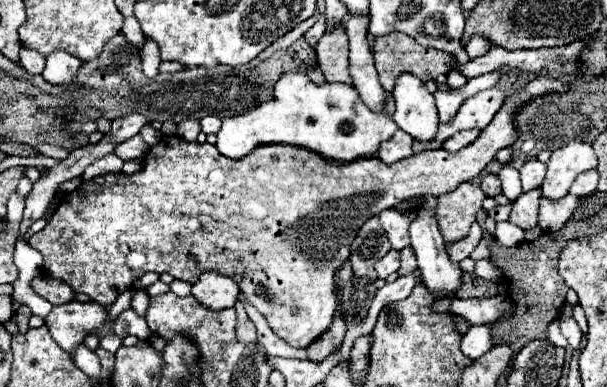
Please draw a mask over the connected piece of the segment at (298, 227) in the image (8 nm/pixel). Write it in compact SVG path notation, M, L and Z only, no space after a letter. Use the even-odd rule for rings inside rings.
M536 78L532 80L526 90L522 90L518 96L512 96L504 102L504 106L498 110L498 116L494 116L494 120L482 130L482 134L472 142L468 144L466 148L458 150L458 152L446 152L444 148L438 148L438 150L426 150L426 152L420 152L420 154L412 154L410 158L406 160L400 160L392 166L386 166L382 164L382 160L378 158L360 158L360 160L354 160L354 162L348 162L348 164L338 164L338 162L332 162L332 160L326 160L322 158L320 154L316 152L310 152L306 148L298 148L298 146L286 146L286 144L266 144L266 146L258 146L256 150L252 150L246 158L242 160L230 160L226 156L222 156L216 146L212 144L198 144L198 142L188 142L184 138L178 138L178 136L162 136L158 140L158 144L154 144L146 156L146 164L140 172L132 174L132 176L126 176L126 174L104 174L104 176L96 176L92 178L90 182L82 182L74 192L68 192L62 196L62 202L60 206L56 208L56 212L52 214L52 220L50 224L32 234L28 244L32 248L36 248L42 256L44 256L44 266L42 266L42 274L44 276L50 276L54 280L60 280L60 282L66 282L76 294L86 294L90 296L92 300L100 302L100 304L112 304L116 300L116 296L124 290L128 290L132 286L132 282L136 278L140 278L144 272L156 272L156 274L162 274L162 272L168 272L172 274L174 278L180 278L180 280L188 280L190 284L194 284L194 280L198 280L200 274L204 272L218 272L218 274L230 274L232 280L238 284L240 288L240 294L258 308L258 312L262 312L262 316L266 316L266 320L270 322L272 330L282 336L288 344L292 346L300 346L300 348L306 348L314 338L318 338L332 322L332 314L334 314L334 272L342 266L342 262L350 256L350 244L354 240L354 236L358 234L360 226L370 218L370 216L376 216L380 214L382 210L386 208L394 208L396 204L404 202L404 200L410 200L410 198L430 198L430 196L442 196L454 188L458 188L458 184L462 182L468 182L472 178L476 178L496 156L496 152L504 146L512 146L514 140L518 138L516 130L514 130L514 116L520 108L520 104L524 104L526 100L534 98L534 96L540 96L540 94L546 94L546 92L564 92L566 90L566 84L562 80L552 80L552 78Z

